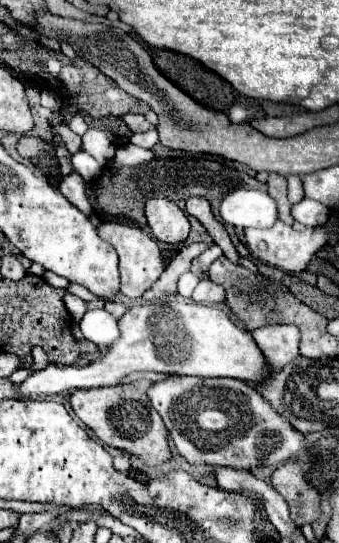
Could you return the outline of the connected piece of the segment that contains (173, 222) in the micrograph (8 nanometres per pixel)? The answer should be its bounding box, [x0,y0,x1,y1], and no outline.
[145,199,189,243]

